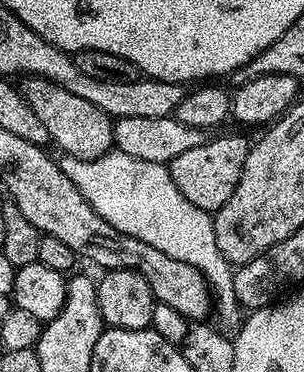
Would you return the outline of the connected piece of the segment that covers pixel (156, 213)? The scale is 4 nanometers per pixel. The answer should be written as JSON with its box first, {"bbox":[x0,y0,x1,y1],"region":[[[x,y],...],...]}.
{"bbox":[58,151,241,326],"region":[[[118,151],[92,161],[63,155],[58,158],[58,163],[61,171],[65,171],[75,184],[75,190],[90,203],[97,215],[101,215],[101,219],[105,219],[105,223],[117,227],[117,231],[125,235],[133,235],[133,239],[149,243],[149,247],[157,247],[157,251],[169,255],[169,259],[181,259],[181,263],[200,269],[213,290],[217,317],[219,313],[220,319],[232,326],[240,320],[241,306],[233,289],[235,269],[217,247],[212,214],[201,207],[193,207],[193,203],[181,195],[168,166],[145,163],[145,159],[133,159],[133,155]]]}

